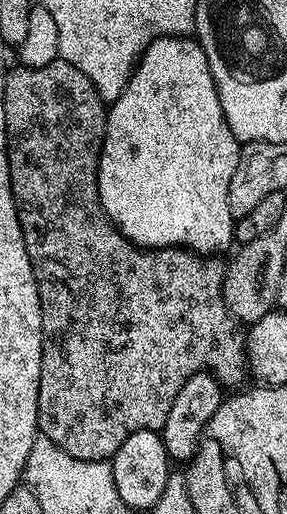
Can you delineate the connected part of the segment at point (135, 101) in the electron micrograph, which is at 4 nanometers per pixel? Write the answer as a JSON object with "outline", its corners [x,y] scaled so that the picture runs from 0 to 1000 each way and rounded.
{"outline":[[[575,74],[526,86],[491,111],[474,138],[460,142],[439,175],[397,196],[369,218],[362,245],[362,288],[348,296],[348,329],[341,331],[341,370],[348,397],[380,428],[418,449],[446,473],[488,486],[561,486],[568,482],[631,482],[679,494],[767,494],[777,482],[805,484],[815,475],[815,430],[801,416],[794,372],[801,346],[815,346],[815,331],[836,319],[843,302],[840,274],[815,268],[787,230],[774,222],[774,206],[760,191],[760,175],[746,152],[732,144],[732,121],[704,97],[704,89],[669,74]]]}

